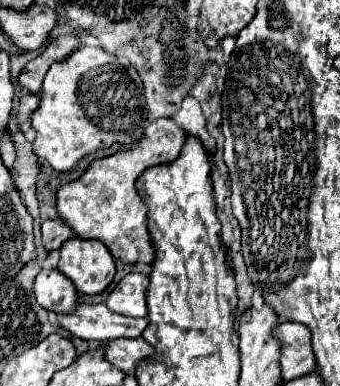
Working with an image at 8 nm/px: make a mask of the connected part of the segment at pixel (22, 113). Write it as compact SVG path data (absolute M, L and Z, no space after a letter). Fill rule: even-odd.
M23 94L21 104L19 104L19 114L17 114L19 130L21 130L21 132L27 132L27 130L31 128L29 116L31 116L31 112L37 108L37 104L39 104L39 98L37 98L35 94Z

